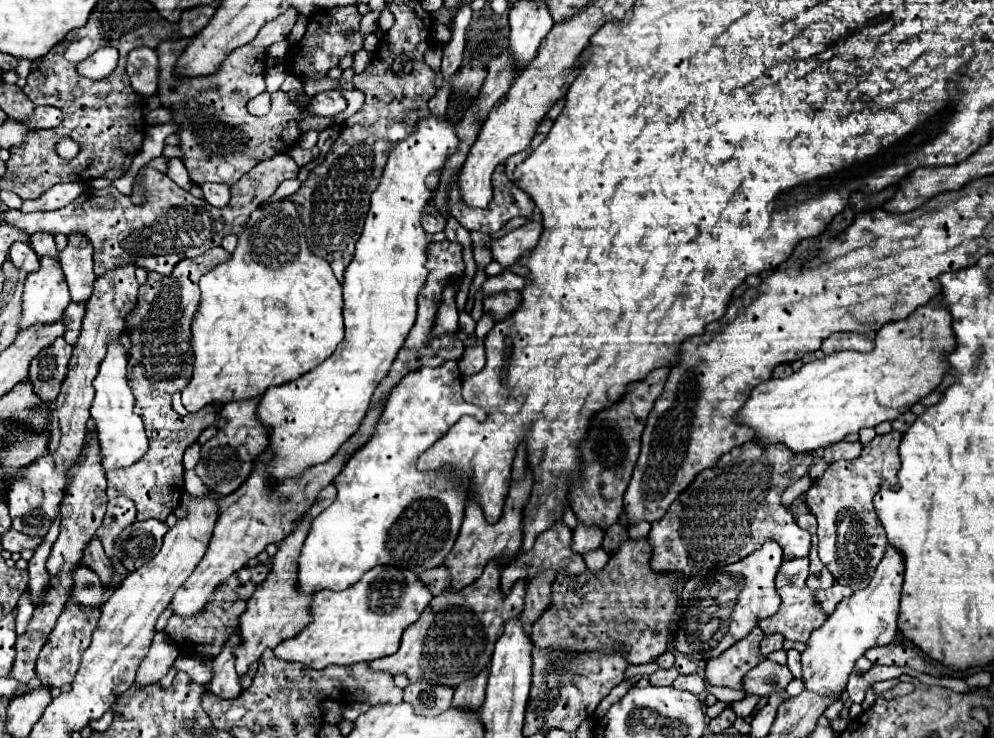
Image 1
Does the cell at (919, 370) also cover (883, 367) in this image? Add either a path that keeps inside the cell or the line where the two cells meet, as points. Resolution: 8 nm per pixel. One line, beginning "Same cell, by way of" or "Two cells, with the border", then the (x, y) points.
Same cell, by way of (901, 374)

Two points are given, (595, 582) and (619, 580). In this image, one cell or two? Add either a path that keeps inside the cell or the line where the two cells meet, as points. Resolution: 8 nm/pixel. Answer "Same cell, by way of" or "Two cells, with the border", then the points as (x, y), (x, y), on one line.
Same cell, by way of (611, 588)

